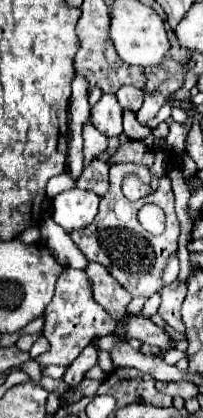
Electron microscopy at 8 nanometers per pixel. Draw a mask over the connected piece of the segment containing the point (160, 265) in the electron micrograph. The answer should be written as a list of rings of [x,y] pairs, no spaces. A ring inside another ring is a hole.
[[[116,163],[110,167],[110,191],[102,197],[100,201],[100,211],[94,217],[92,225],[86,225],[84,229],[76,229],[70,233],[70,239],[78,245],[78,249],[86,255],[88,261],[96,261],[100,265],[104,265],[112,277],[126,289],[130,291],[134,297],[150,297],[154,293],[162,295],[162,303],[158,313],[162,315],[162,319],[174,327],[178,333],[184,333],[184,323],[180,317],[180,307],[182,301],[186,297],[186,283],[178,283],[174,281],[170,287],[162,287],[162,271],[166,267],[166,259],[170,253],[176,251],[176,243],[178,243],[178,235],[180,235],[180,223],[176,219],[174,213],[174,193],[172,193],[172,185],[168,177],[160,179],[158,189],[140,199],[140,201],[128,201],[122,195],[122,179],[126,173],[136,173],[140,179],[150,179],[148,175],[148,167],[146,165],[136,165],[136,163]],[[146,203],[154,203],[158,205],[164,215],[166,215],[166,229],[162,235],[154,237],[148,231],[144,231],[138,223],[138,211],[142,205]]]

